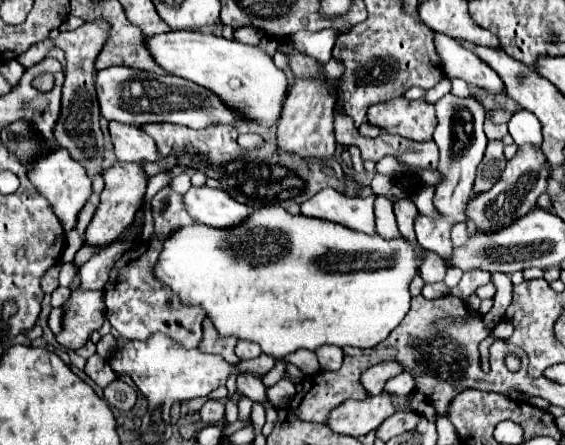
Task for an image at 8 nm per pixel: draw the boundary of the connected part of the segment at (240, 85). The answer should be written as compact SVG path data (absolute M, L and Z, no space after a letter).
M172 30L158 36L146 36L144 44L162 70L212 90L230 108L244 112L248 118L264 126L272 126L278 120L286 98L286 76L258 46L226 40L224 36L200 30Z

